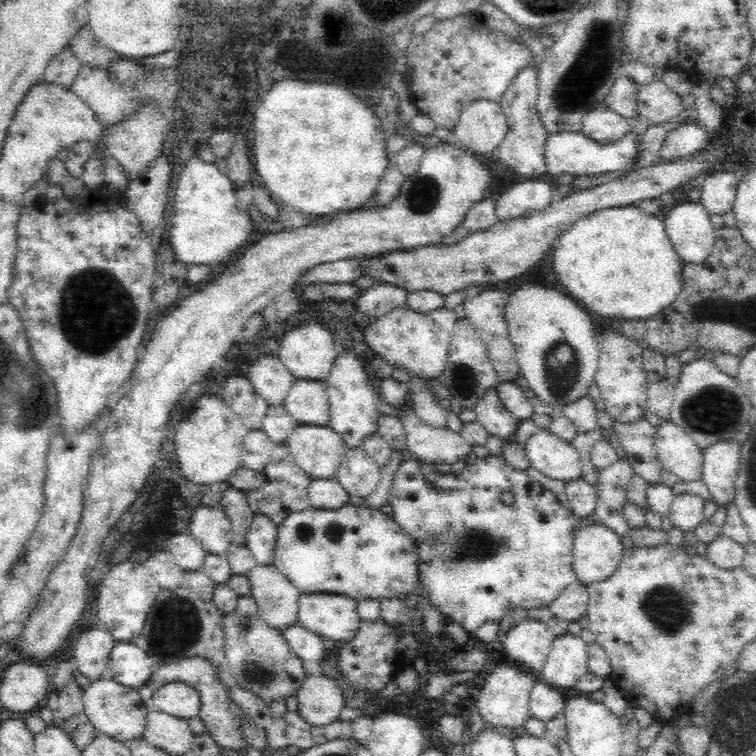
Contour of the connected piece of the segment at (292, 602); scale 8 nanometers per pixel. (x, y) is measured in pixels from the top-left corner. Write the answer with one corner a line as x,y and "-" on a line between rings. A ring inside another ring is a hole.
254,566
247,574
251,580
253,600
268,626
277,629
299,622
301,592
274,566

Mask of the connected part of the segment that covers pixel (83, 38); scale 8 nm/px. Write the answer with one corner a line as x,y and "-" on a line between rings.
88,26
78,30
74,38
67,43
67,48
82,64
88,63
92,66
108,66
111,61
122,58
120,52
102,44

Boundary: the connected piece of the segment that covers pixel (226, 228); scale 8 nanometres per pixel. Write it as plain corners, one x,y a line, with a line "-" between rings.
190,156
180,164
178,176
172,184
172,208
168,242
176,258
184,263
209,264
226,259
232,251
248,239
251,221
235,205
235,194
225,173
212,162

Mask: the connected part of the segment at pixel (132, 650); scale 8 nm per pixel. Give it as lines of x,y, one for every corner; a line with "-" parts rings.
114,640
106,663
110,678
134,688
143,685
157,665
155,657
133,640

